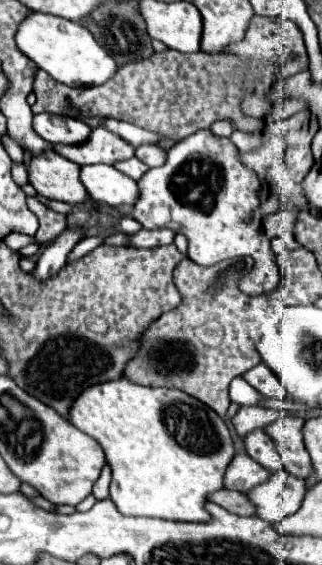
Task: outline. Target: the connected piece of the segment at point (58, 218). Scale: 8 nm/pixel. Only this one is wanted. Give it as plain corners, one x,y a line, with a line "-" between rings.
30,196
28,198
28,208
38,216
40,220
40,228
36,232
36,240
40,244
46,244
50,240
54,240
60,232
66,230
66,216
64,214
58,214
54,210
50,210
46,204
42,204
36,196

